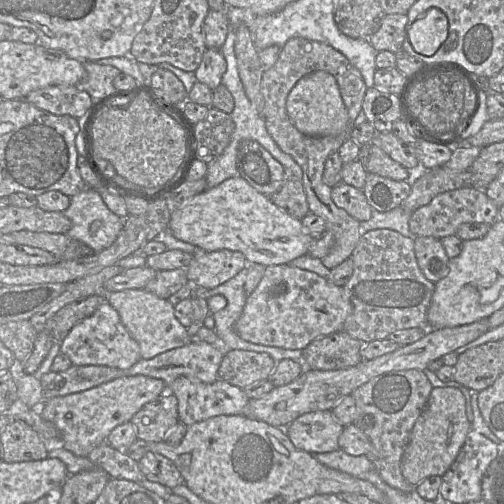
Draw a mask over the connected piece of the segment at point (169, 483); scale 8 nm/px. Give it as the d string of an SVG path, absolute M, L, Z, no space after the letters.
M147 452L138 460L139 468L147 480L157 482L170 489L184 483L184 479L175 466L168 458Z

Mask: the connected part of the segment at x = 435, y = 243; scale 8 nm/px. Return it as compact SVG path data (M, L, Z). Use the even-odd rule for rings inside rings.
M415 237L414 252L420 270L429 281L436 283L449 273L450 258L440 239Z

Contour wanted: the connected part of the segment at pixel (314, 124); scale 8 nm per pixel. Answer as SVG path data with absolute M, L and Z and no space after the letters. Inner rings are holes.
M323 70L311 72L296 83L288 94L286 110L294 126L311 137L336 136L348 129L350 124L337 81L332 74Z

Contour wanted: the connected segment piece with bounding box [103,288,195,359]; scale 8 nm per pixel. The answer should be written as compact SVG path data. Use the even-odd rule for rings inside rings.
M145 288L127 289L107 294L108 302L118 312L129 334L138 342L141 359L151 359L166 351L189 344L192 338L174 314L174 305Z

